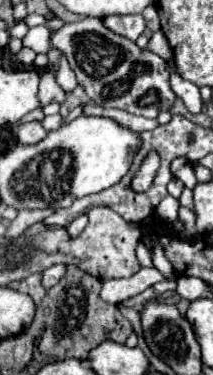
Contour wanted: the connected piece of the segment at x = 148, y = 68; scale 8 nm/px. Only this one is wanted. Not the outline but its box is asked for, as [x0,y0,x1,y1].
[23,17,177,117]

